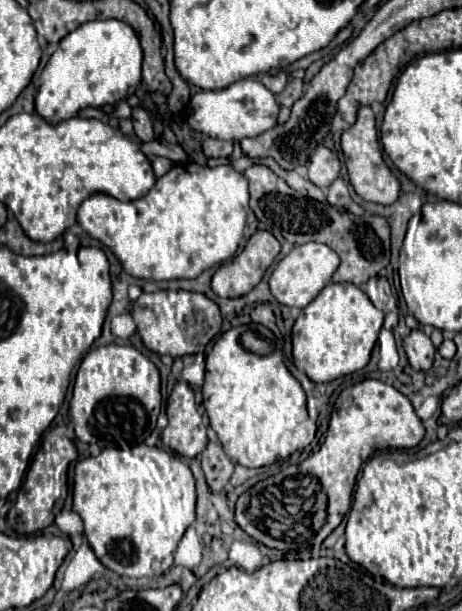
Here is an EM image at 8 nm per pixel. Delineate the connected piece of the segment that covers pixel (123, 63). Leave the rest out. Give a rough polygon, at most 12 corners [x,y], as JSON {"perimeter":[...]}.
{"perimeter":[[118,19],[80,25],[40,75],[50,123],[136,91],[142,49]]}

